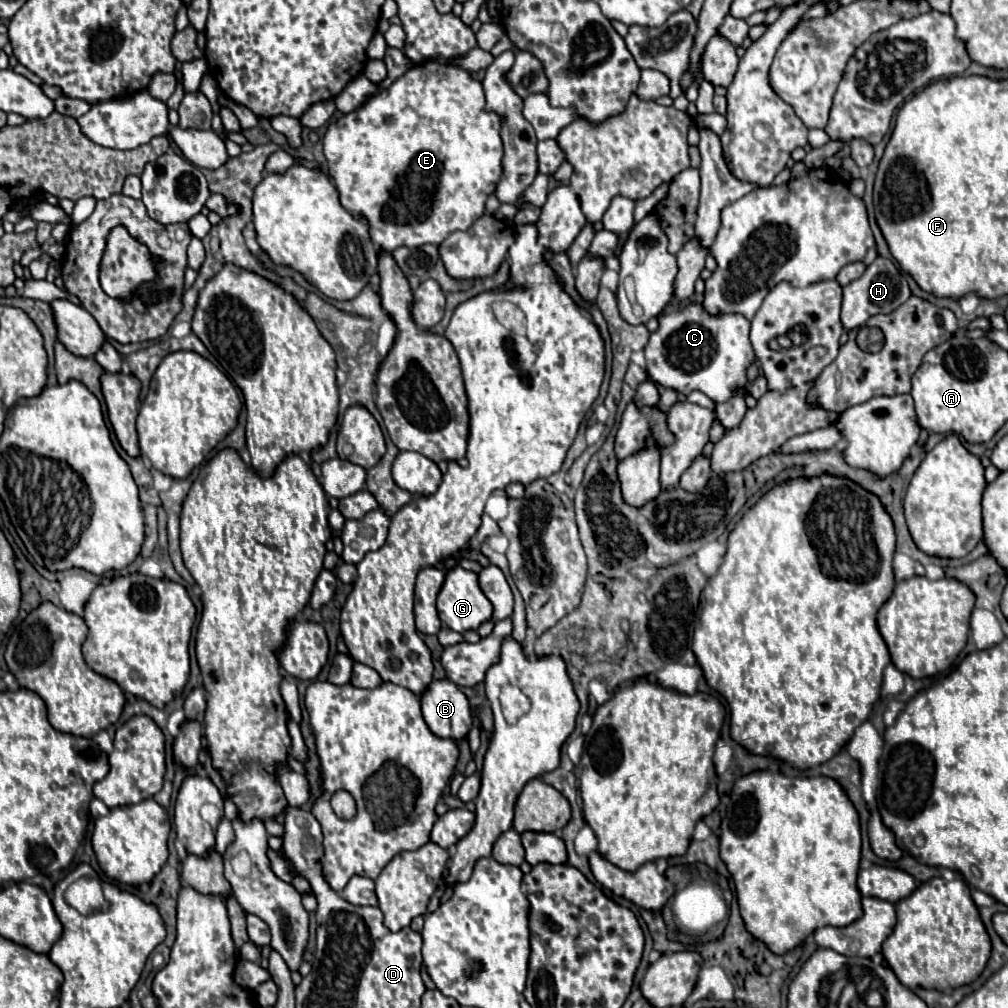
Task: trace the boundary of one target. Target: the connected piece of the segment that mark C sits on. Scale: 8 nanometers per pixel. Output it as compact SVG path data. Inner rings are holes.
M690 301L688 305L664 311L658 323L644 349L650 381L682 395L702 391L714 403L726 401L734 393L734 387L746 385L746 367L754 361L754 351L748 337L750 321L744 315L710 315L702 303Z

